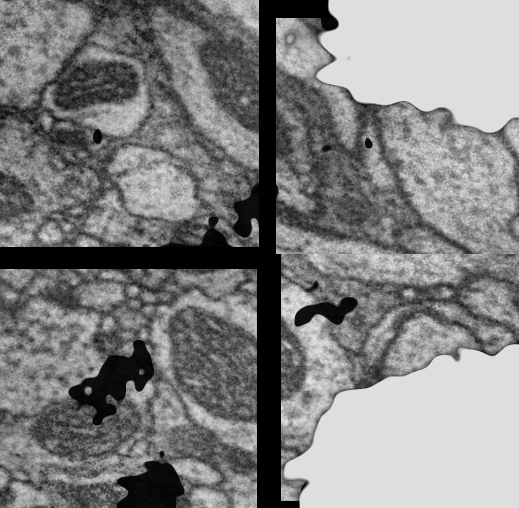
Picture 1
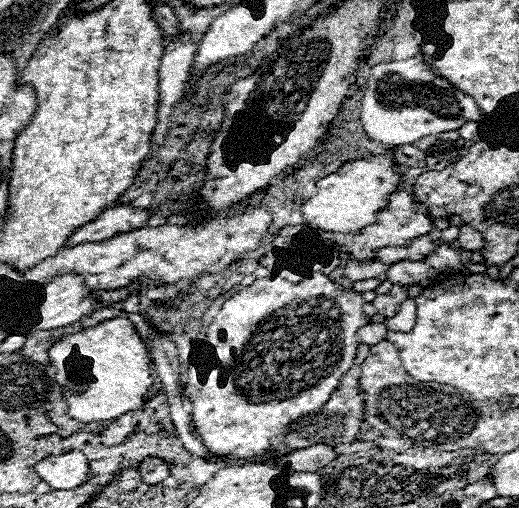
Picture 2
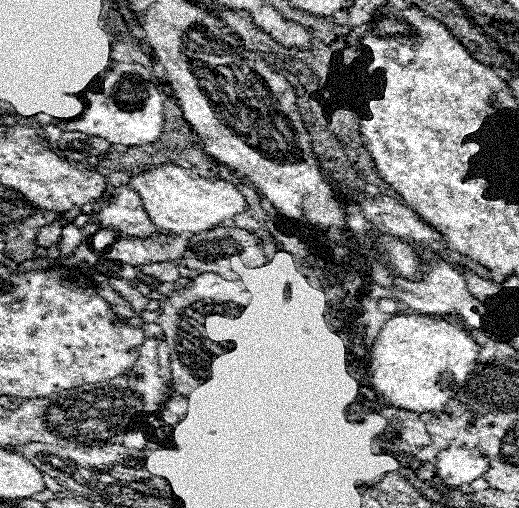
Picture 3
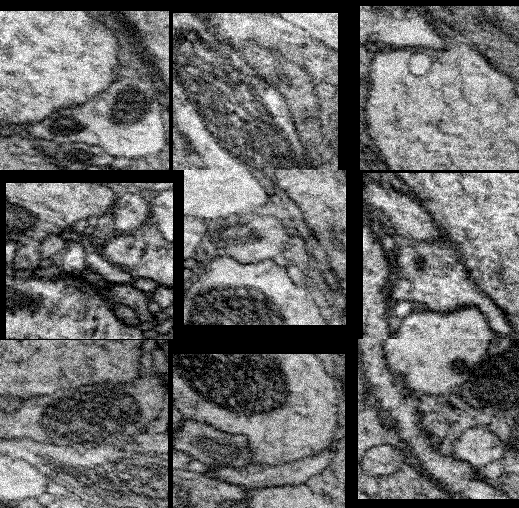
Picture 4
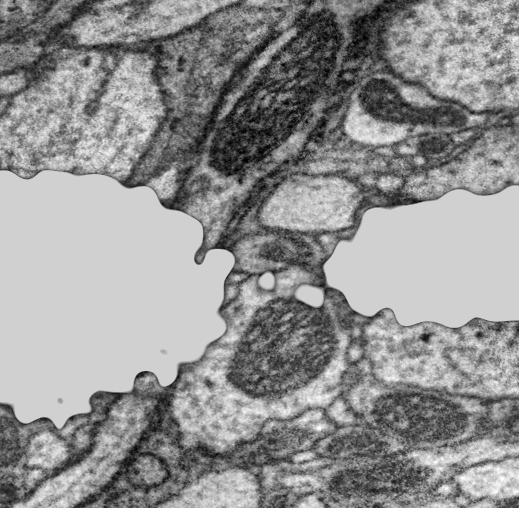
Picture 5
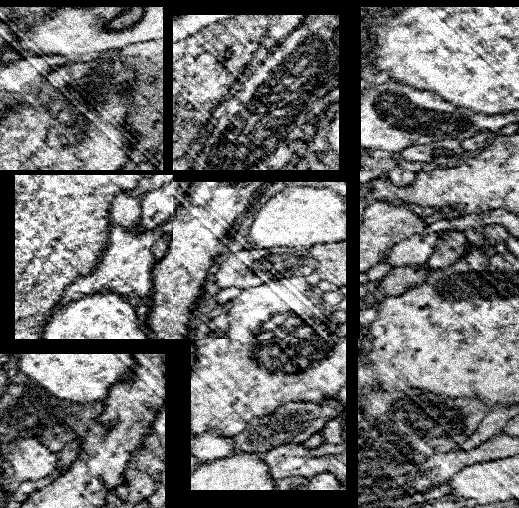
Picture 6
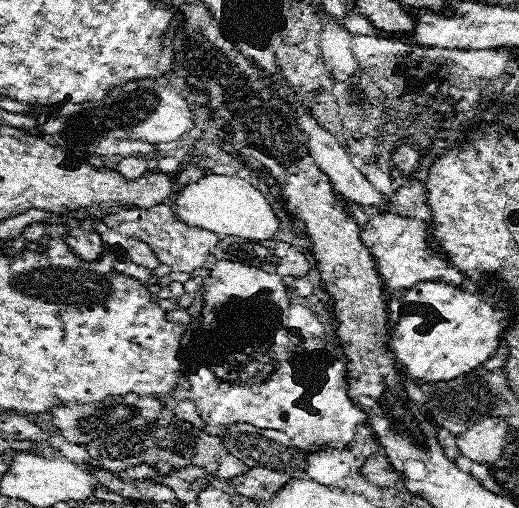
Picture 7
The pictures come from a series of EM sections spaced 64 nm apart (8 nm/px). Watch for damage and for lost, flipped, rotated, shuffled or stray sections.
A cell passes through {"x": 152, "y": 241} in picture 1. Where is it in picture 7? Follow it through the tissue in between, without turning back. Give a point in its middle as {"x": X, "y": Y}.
{"x": 132, "y": 169}

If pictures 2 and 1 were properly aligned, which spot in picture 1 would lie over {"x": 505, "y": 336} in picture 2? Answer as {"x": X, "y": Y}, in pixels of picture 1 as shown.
{"x": 10, "y": 351}

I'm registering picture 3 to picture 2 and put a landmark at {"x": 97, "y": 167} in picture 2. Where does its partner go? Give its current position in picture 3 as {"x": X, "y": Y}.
{"x": 421, "y": 167}

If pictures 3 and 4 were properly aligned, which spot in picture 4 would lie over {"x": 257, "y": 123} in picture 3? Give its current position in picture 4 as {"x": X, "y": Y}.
{"x": 248, "y": 136}

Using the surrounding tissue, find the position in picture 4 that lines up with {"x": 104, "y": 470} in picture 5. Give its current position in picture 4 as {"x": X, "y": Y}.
{"x": 426, "y": 460}

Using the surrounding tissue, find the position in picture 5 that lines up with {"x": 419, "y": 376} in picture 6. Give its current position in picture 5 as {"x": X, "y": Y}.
{"x": 408, "y": 376}

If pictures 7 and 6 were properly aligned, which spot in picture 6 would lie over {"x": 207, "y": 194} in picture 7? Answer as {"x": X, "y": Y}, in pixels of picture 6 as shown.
{"x": 311, "y": 206}

